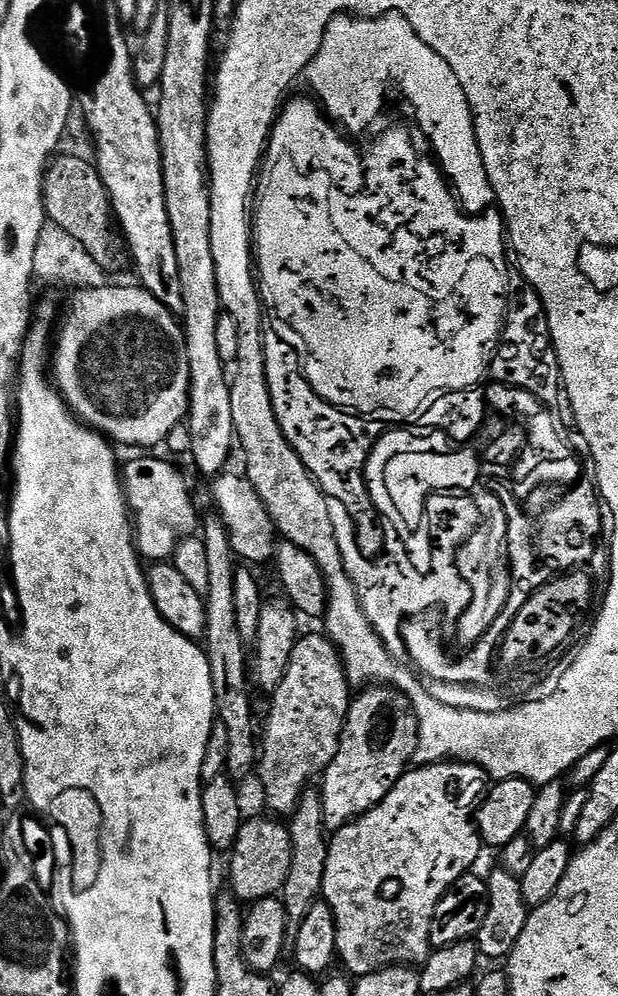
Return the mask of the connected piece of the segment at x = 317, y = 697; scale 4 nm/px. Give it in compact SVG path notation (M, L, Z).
M304 636L297 639L294 654L282 686L271 693L272 709L268 721L262 724L262 751L258 756L258 776L268 799L269 813L280 818L291 817L300 796L321 775L338 754L340 735L348 717L350 685L344 672L340 649L324 636Z

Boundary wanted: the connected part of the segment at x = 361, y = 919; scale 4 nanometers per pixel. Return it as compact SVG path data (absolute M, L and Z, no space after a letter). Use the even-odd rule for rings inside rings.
M437 762L434 764L421 763L420 768L413 767L405 771L403 778L397 782L373 808L361 816L359 820L352 820L346 826L335 829L328 846L328 857L326 858L326 878L324 879L324 890L322 893L323 903L334 910L336 919L336 954L339 963L344 963L349 968L347 971L353 977L369 976L383 968L395 968L397 966L420 966L432 955L434 949L431 944L431 920L434 918L435 907L439 900L447 894L448 888L458 882L463 875L471 873L474 866L472 863L480 856L482 841L480 831L476 829L476 809L480 807L480 801L484 799L489 787L490 777L478 764L471 762Z

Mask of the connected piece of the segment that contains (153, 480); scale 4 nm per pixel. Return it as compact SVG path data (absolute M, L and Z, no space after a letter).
M140 454L137 460L132 460L127 465L126 463L122 468L122 479L124 481L124 494L128 498L128 506L130 509L130 515L134 521L134 535L136 537L136 551L140 553L141 557L148 562L168 562L171 561L172 556L176 552L176 547L182 543L183 540L188 539L189 536L193 535L198 528L198 516L196 520L196 504L192 501L192 492L188 489L188 480L171 464L173 461L168 460L159 460L158 457L152 456L156 454Z

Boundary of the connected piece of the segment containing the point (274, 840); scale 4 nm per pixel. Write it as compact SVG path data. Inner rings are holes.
M245 819L238 830L236 845L232 848L232 885L230 891L237 900L251 902L266 896L283 893L286 874L290 874L292 843L287 827L279 819ZM280 823L280 824L279 824Z

